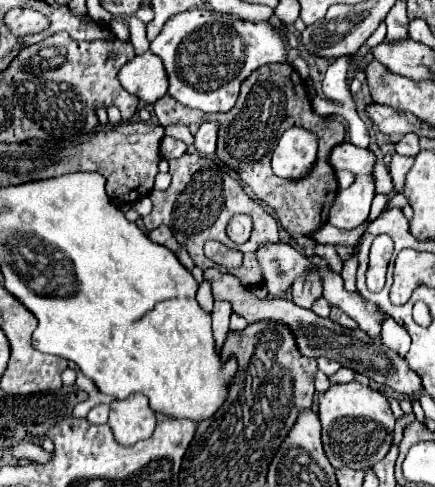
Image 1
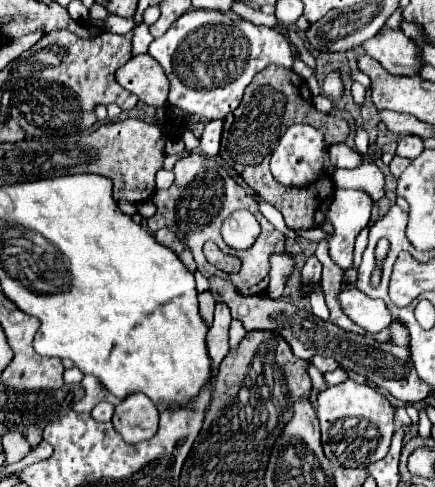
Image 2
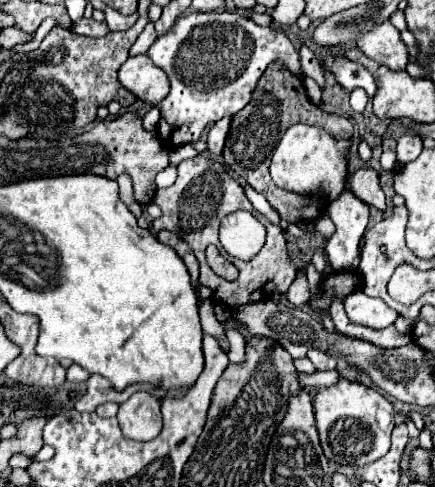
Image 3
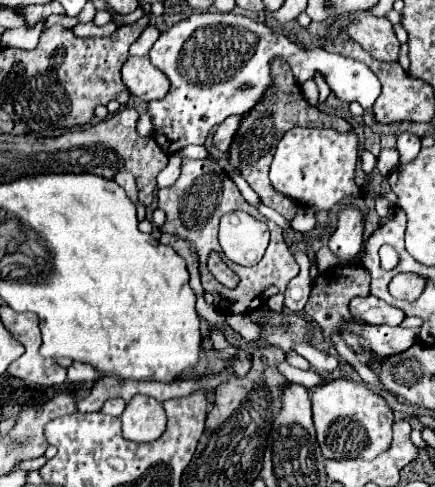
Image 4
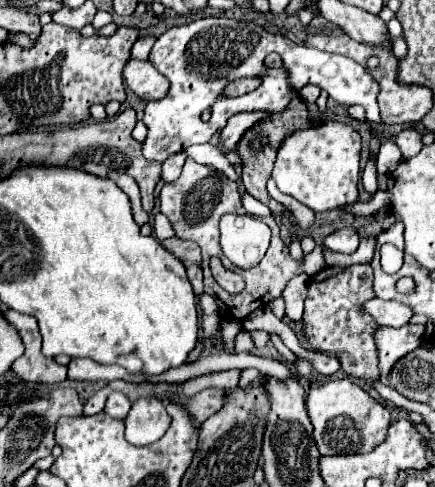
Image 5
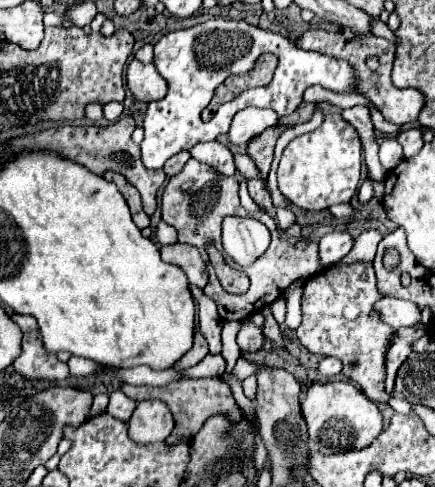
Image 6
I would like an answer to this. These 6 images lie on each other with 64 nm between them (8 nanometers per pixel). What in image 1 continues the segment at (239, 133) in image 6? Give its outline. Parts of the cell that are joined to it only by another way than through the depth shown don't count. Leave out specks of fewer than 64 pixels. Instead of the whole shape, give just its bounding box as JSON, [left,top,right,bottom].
[194,122,218,156]

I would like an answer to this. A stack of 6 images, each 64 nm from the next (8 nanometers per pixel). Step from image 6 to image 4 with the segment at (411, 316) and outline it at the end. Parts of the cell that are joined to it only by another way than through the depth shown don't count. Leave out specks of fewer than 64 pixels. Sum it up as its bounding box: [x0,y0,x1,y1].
[350,296,404,326]

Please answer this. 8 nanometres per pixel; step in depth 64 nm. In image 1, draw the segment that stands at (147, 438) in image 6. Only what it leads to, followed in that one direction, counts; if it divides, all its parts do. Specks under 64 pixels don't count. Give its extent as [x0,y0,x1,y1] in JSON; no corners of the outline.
[108,394,156,446]

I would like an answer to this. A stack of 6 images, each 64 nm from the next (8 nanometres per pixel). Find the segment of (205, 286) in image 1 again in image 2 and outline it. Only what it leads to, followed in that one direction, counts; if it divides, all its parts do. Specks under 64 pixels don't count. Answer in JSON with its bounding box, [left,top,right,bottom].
[198,292,216,324]

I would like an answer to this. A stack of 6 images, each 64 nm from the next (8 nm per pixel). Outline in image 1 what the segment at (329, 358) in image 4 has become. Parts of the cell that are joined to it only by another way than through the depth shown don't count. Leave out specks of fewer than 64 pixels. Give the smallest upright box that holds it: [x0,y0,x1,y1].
[316,358,342,376]

